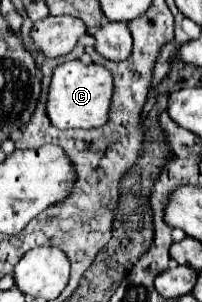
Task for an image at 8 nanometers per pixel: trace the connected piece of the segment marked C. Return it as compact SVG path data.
M66 61L56 67L52 75L52 85L48 93L48 117L58 129L94 129L108 121L108 111L112 103L114 79L104 65Z

